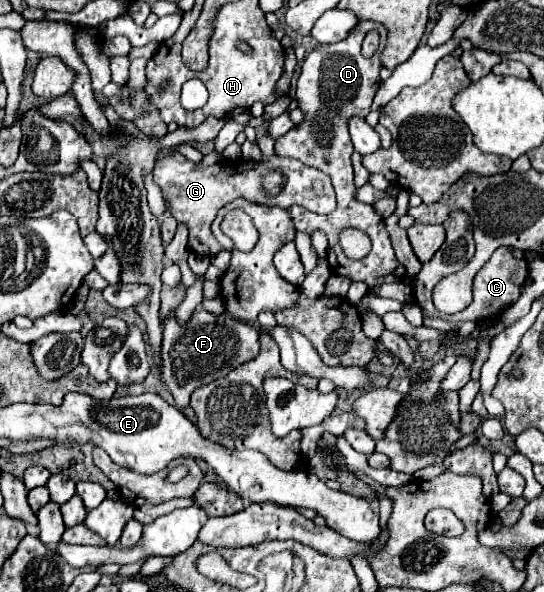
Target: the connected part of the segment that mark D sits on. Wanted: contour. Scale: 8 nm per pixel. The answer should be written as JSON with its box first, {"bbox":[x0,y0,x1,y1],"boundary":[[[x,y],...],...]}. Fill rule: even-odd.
{"bbox":[274,20,398,288],"boundary":[[[362,20],[356,24],[356,28],[348,34],[346,40],[314,48],[308,54],[308,58],[302,62],[302,74],[298,78],[298,88],[296,88],[296,100],[298,100],[298,108],[304,114],[304,120],[294,130],[280,136],[274,146],[276,156],[298,158],[304,164],[318,168],[330,176],[334,190],[336,190],[336,200],[338,200],[338,206],[332,214],[320,216],[320,214],[308,212],[302,206],[293,205],[290,207],[290,215],[298,232],[312,236],[316,230],[320,230],[326,234],[328,246],[330,246],[328,264],[334,274],[350,276],[352,280],[362,280],[370,288],[382,284],[384,276],[398,268],[398,260],[394,256],[390,236],[384,228],[384,218],[378,216],[370,204],[356,200],[354,170],[352,170],[354,148],[352,148],[350,132],[348,132],[348,116],[366,118],[366,114],[370,112],[372,98],[380,84],[380,74],[378,74],[382,68],[380,52],[386,48],[386,42],[388,42],[388,28],[384,28],[384,24],[372,22],[372,20]],[[372,28],[376,28],[380,32],[380,48],[372,58],[362,58],[360,44],[364,40],[364,34]],[[346,226],[364,230],[372,240],[372,252],[368,256],[364,256],[362,260],[346,258],[338,244],[338,232]]]}

